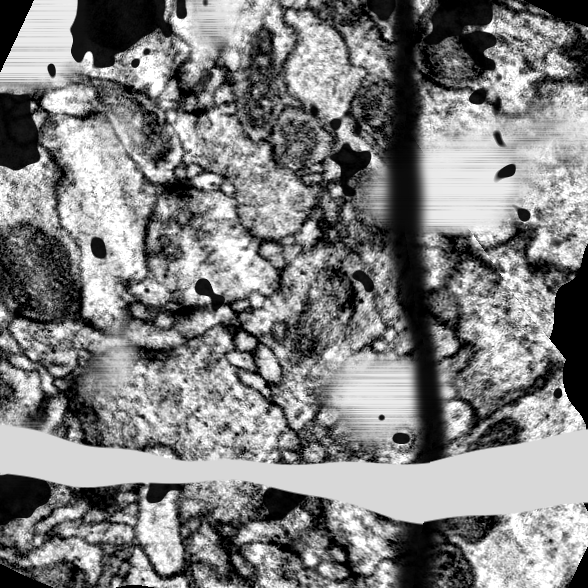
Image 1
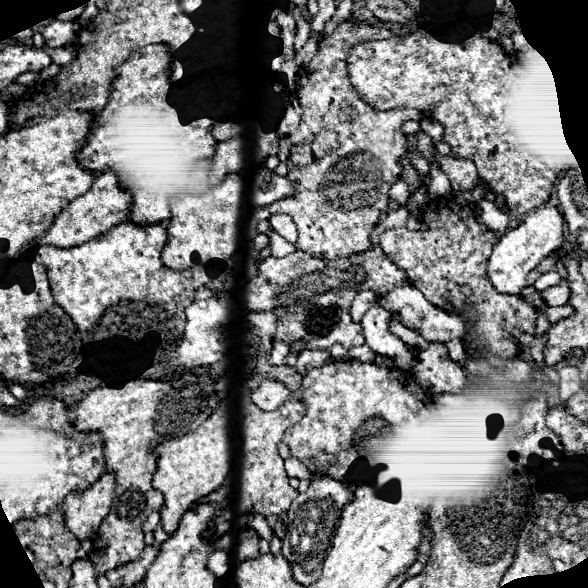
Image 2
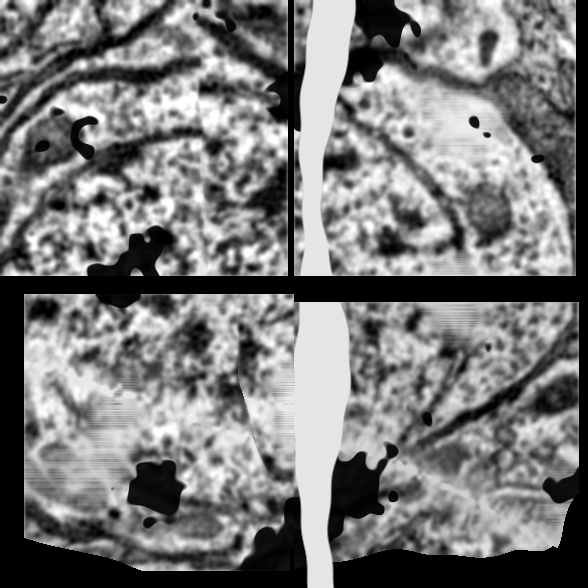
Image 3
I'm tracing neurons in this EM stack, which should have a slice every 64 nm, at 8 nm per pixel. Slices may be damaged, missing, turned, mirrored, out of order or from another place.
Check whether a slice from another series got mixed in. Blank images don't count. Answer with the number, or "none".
3

